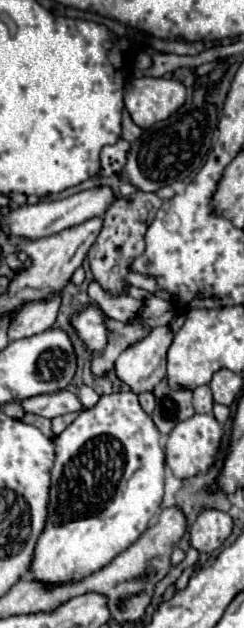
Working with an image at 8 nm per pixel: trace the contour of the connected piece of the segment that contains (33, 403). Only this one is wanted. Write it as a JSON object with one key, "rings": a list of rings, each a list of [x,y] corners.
{"rings":[[[60,390],[54,394],[40,394],[34,398],[26,398],[22,402],[22,408],[24,408],[24,412],[32,412],[32,414],[38,414],[44,418],[56,418],[66,412],[80,410],[82,404],[80,404],[78,396],[74,396],[72,392]]]}

